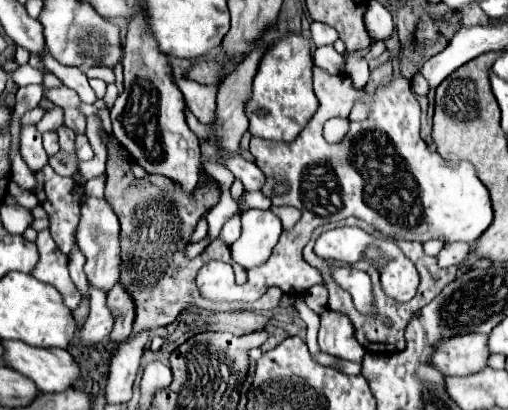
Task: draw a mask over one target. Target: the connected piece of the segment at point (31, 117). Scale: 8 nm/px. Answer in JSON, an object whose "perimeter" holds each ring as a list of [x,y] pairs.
{"perimeter":[[[32,108],[32,110],[28,110],[28,112],[20,118],[20,128],[24,128],[24,124],[38,124],[44,114],[46,114],[46,110],[42,110],[42,108]]]}

